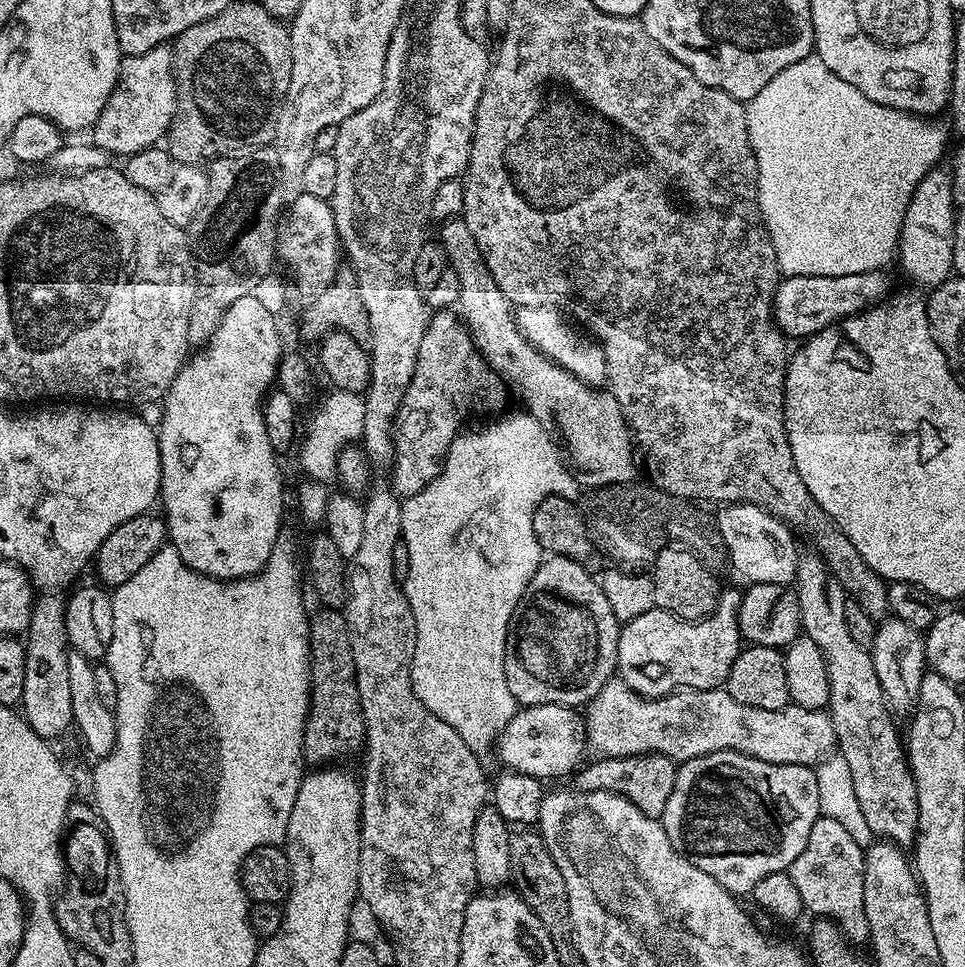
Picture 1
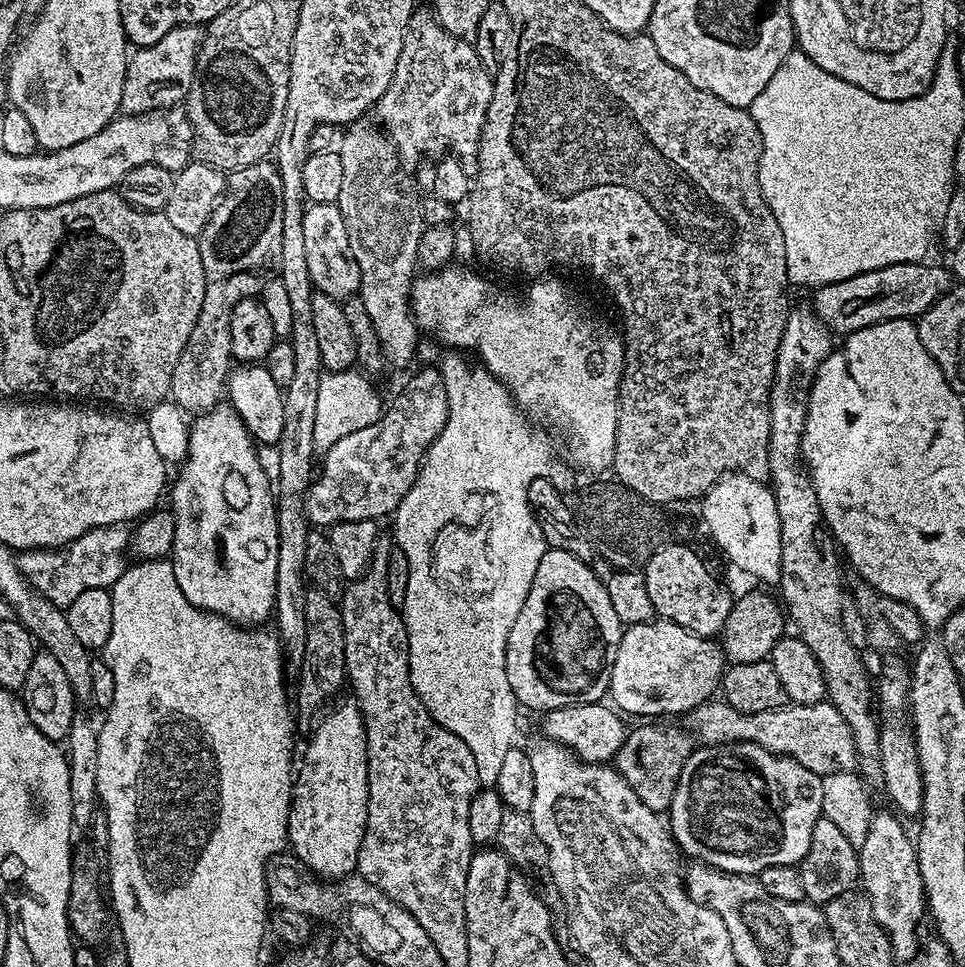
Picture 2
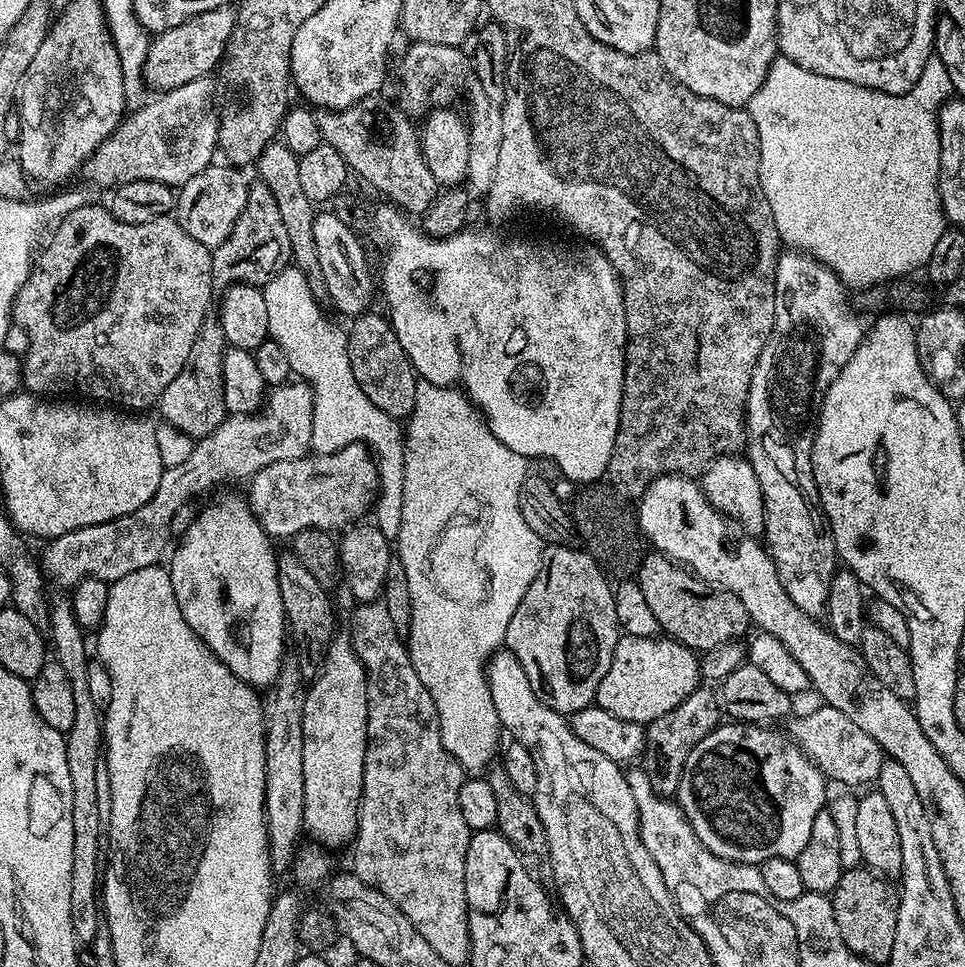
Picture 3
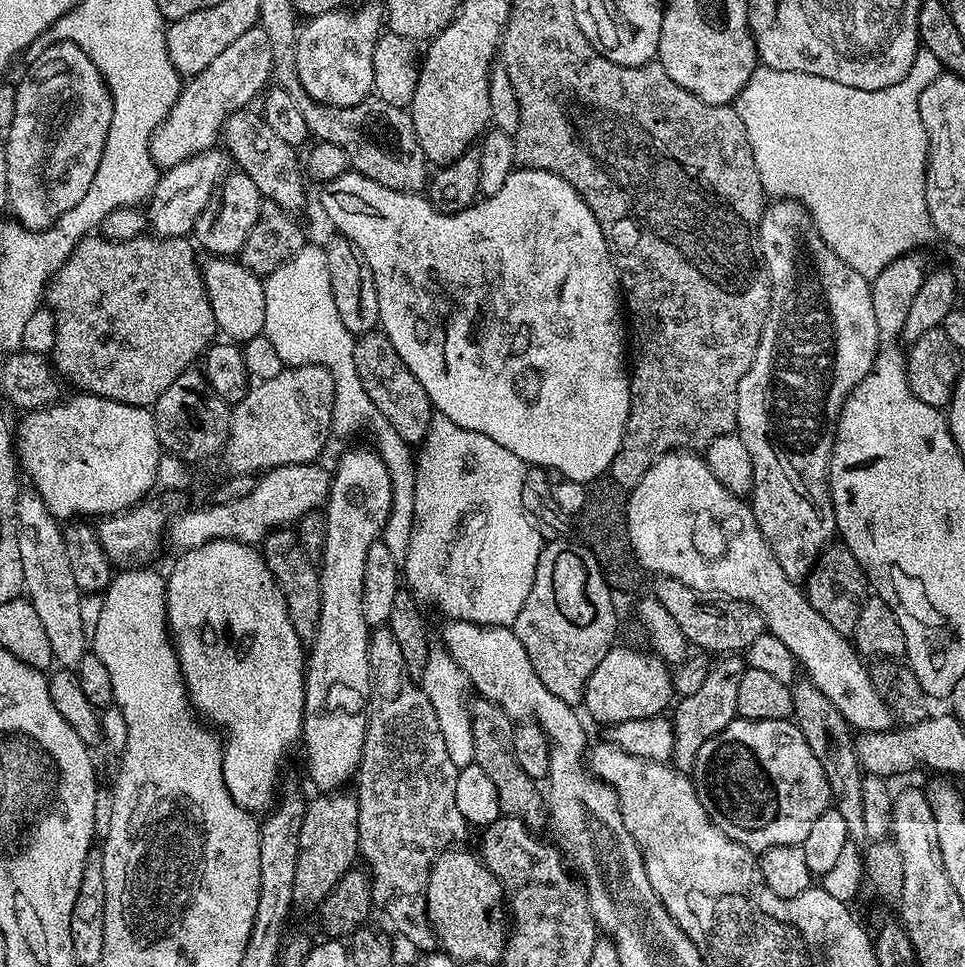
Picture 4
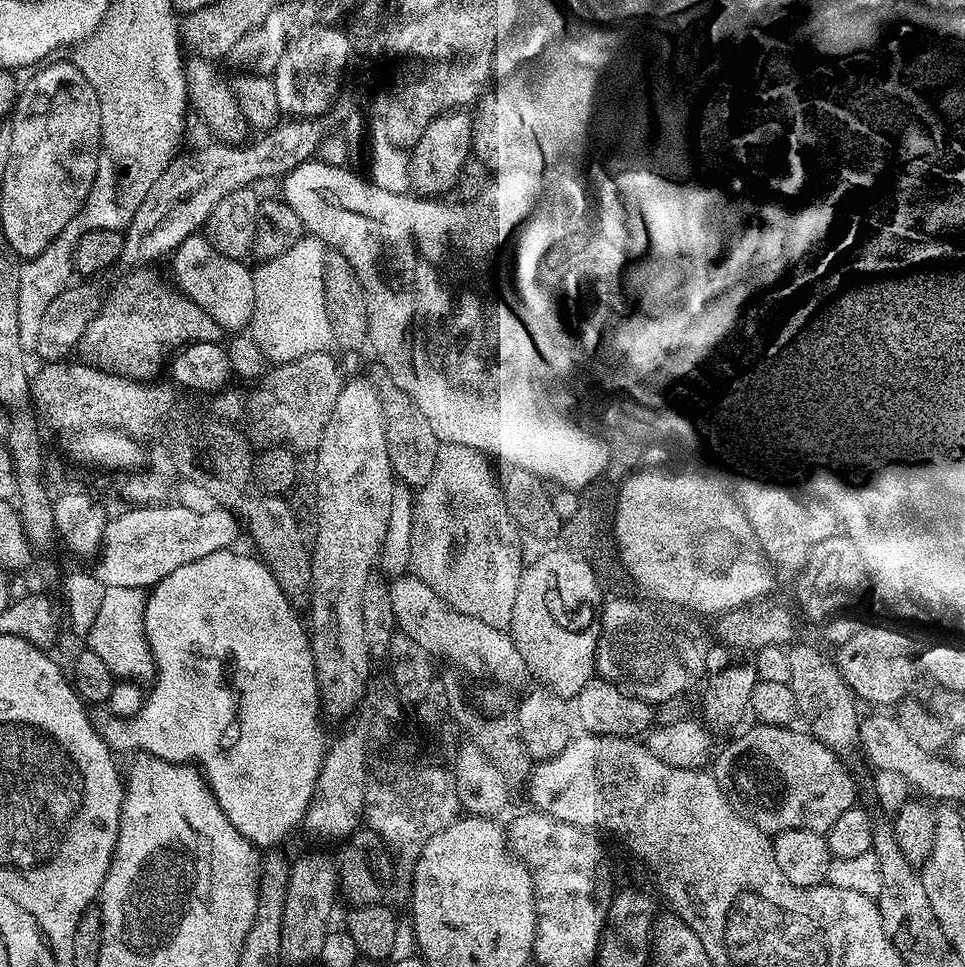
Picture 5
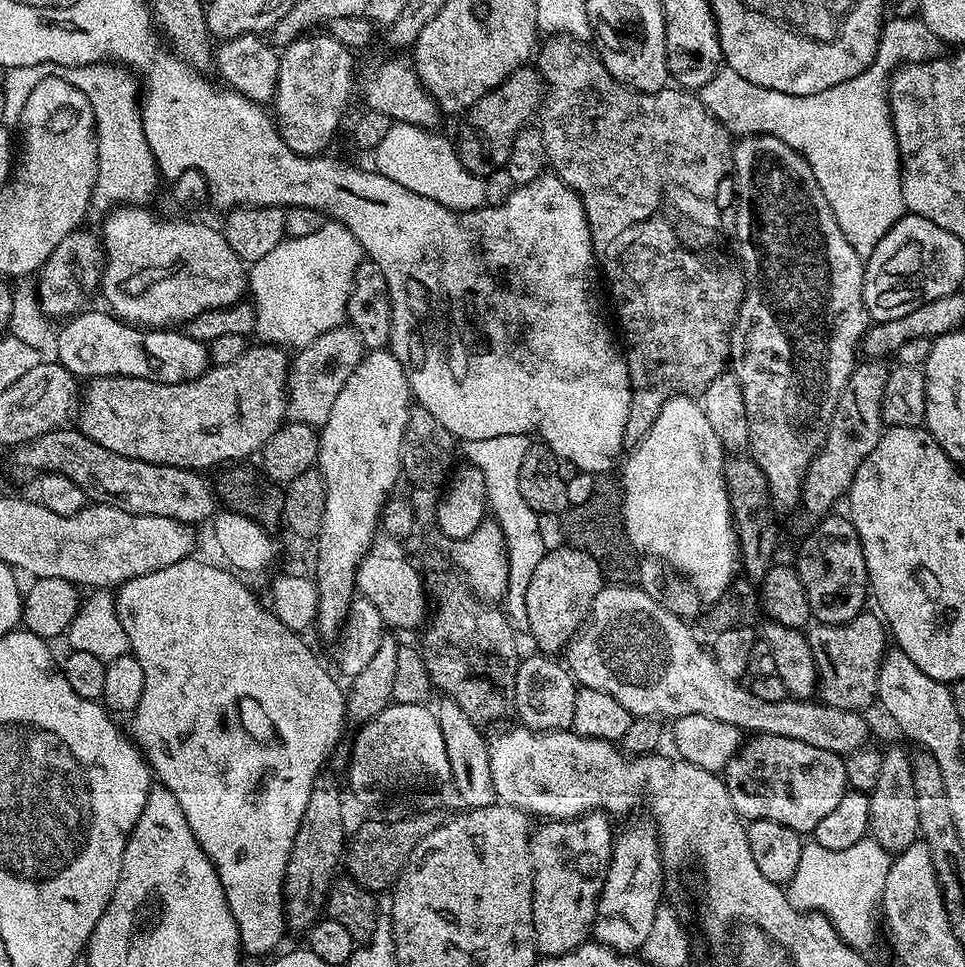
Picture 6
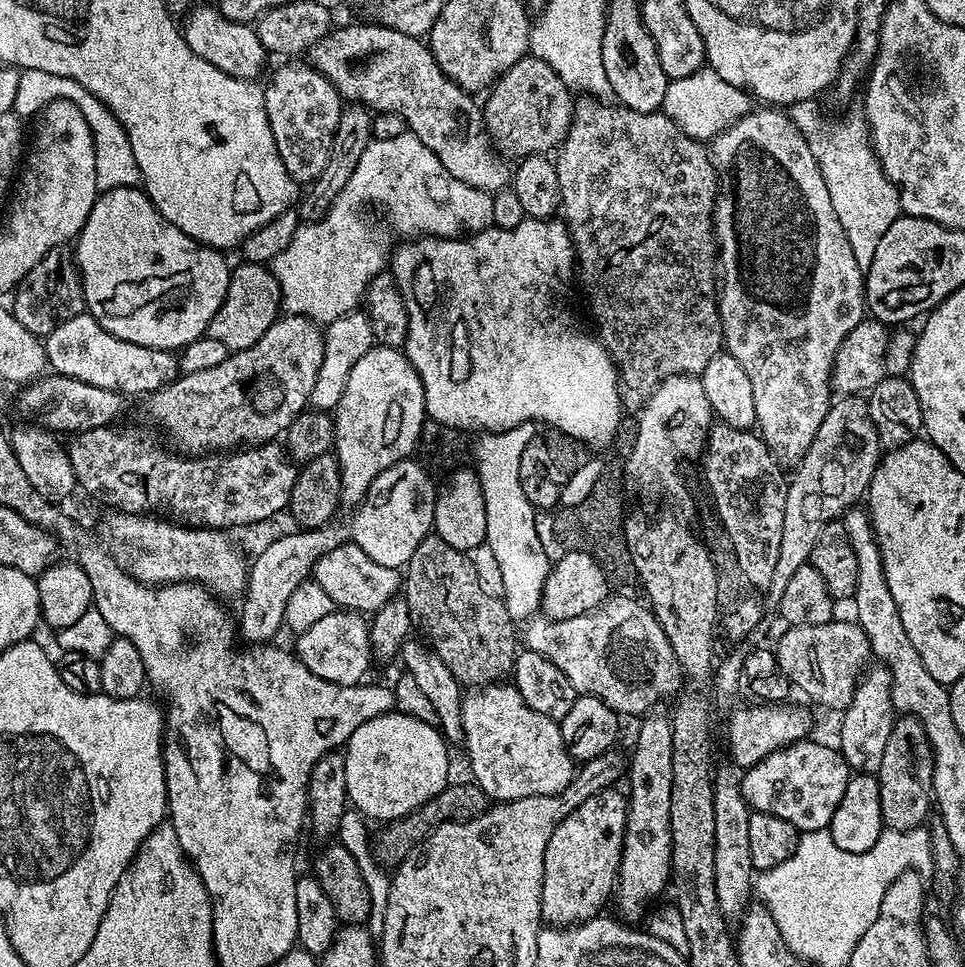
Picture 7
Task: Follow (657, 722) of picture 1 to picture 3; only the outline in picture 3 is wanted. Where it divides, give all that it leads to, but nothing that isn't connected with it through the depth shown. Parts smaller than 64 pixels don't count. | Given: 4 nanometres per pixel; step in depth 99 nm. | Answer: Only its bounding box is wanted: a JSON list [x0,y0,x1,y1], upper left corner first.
[787,707,886,785]

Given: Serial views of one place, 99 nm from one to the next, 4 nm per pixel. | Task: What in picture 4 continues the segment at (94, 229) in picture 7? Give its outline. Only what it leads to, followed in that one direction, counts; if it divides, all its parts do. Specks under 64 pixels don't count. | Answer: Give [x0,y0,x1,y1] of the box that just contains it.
[202,258,266,342]

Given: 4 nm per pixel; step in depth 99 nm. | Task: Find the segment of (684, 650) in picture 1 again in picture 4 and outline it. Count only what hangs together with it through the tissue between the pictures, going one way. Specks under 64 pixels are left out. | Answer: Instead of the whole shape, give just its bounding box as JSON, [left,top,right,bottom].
[582,646,673,726]

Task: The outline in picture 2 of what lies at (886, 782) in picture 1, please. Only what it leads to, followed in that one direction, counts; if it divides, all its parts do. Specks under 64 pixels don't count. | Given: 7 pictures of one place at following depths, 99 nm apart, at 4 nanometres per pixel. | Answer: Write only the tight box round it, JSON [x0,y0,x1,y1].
[768,307,880,773]

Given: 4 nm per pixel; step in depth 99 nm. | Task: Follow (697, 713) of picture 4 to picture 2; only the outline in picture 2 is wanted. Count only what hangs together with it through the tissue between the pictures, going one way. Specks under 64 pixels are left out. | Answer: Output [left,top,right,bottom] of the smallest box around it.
[614,722,694,814]

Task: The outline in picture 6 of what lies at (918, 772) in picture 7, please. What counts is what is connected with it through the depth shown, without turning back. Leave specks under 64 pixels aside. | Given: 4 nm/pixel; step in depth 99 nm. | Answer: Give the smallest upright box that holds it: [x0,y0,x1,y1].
[869,748,920,854]

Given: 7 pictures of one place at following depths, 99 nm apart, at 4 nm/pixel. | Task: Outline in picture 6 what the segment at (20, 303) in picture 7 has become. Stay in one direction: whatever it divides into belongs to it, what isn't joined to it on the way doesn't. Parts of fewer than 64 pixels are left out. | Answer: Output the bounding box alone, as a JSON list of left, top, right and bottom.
[38,230,104,318]

